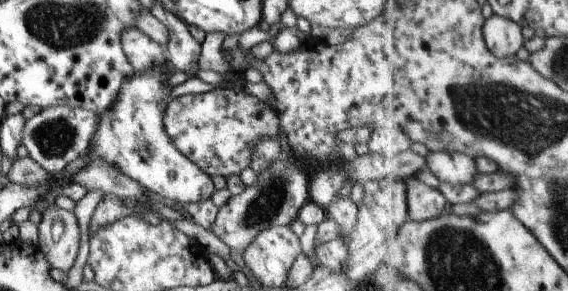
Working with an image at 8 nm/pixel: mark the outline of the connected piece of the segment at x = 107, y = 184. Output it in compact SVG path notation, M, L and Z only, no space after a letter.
M101 158L93 159L70 180L83 186L87 191L102 191L123 200L127 198L142 200L145 197L145 191L137 182Z

